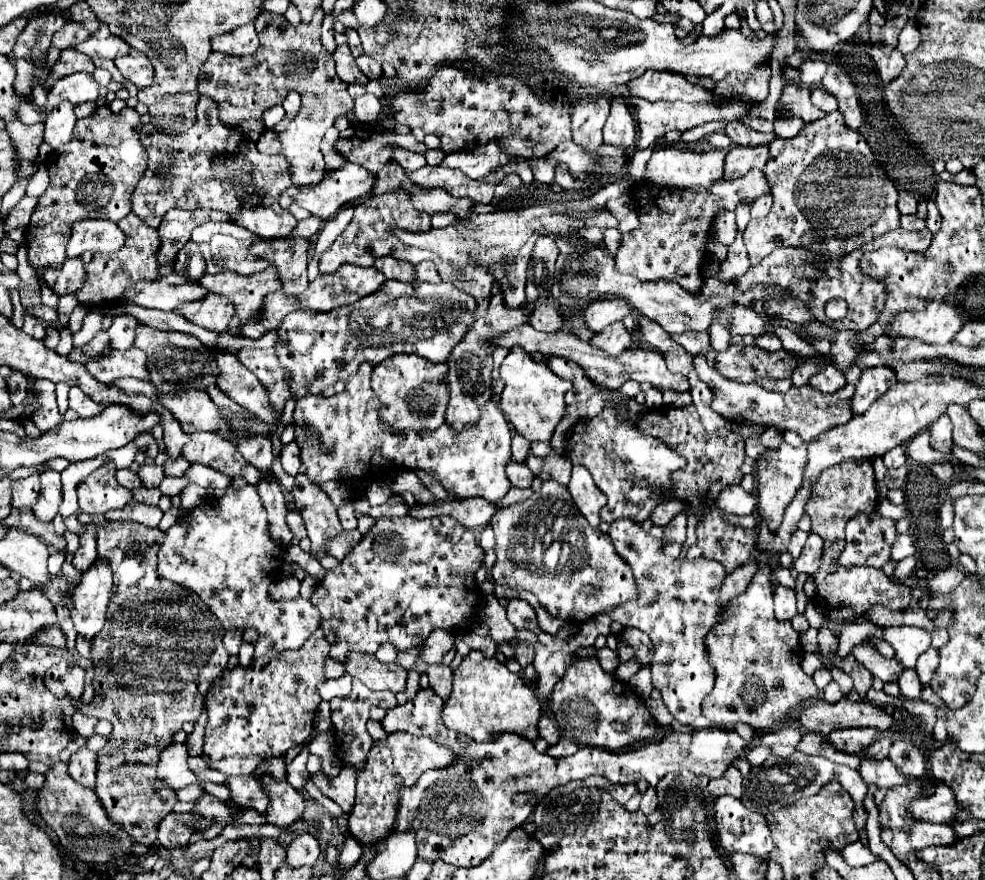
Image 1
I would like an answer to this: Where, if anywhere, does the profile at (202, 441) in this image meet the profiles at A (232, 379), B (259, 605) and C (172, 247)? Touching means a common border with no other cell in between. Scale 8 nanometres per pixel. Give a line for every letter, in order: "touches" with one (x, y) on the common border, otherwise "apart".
A: apart
B: touches (244, 479)
C: apart

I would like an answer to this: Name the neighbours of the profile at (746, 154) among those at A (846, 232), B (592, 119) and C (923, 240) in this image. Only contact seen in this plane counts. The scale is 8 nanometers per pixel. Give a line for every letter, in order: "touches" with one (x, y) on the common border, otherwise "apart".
A: touches (767, 156)
B: apart
C: apart

